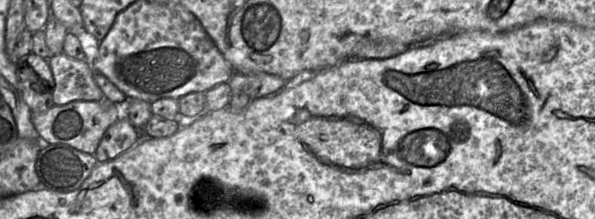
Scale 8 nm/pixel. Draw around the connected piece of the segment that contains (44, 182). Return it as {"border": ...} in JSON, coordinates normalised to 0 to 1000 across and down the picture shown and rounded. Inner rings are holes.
{"border":[[[71,653],[59,763],[67,858],[111,877],[129,863],[161,753],[158,703],[113,662]]]}

